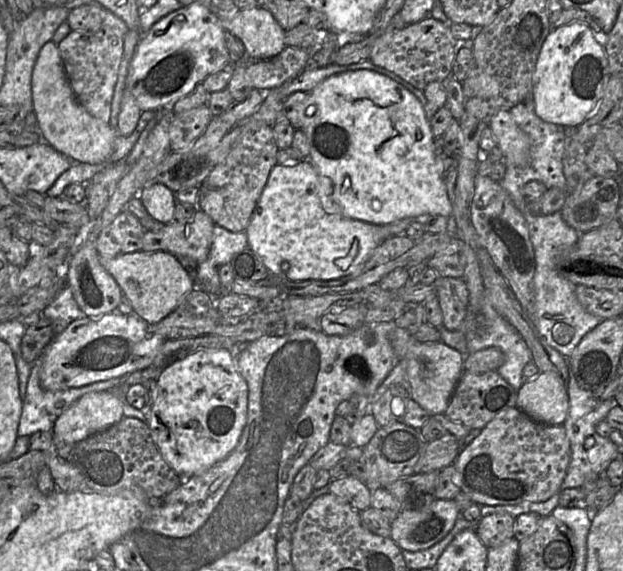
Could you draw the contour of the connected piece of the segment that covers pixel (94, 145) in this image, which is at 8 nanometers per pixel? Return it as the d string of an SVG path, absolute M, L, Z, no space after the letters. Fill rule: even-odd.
M45 43L32 71L33 112L44 140L72 162L100 164L110 158L117 130L90 115L75 99L68 82L58 44Z

